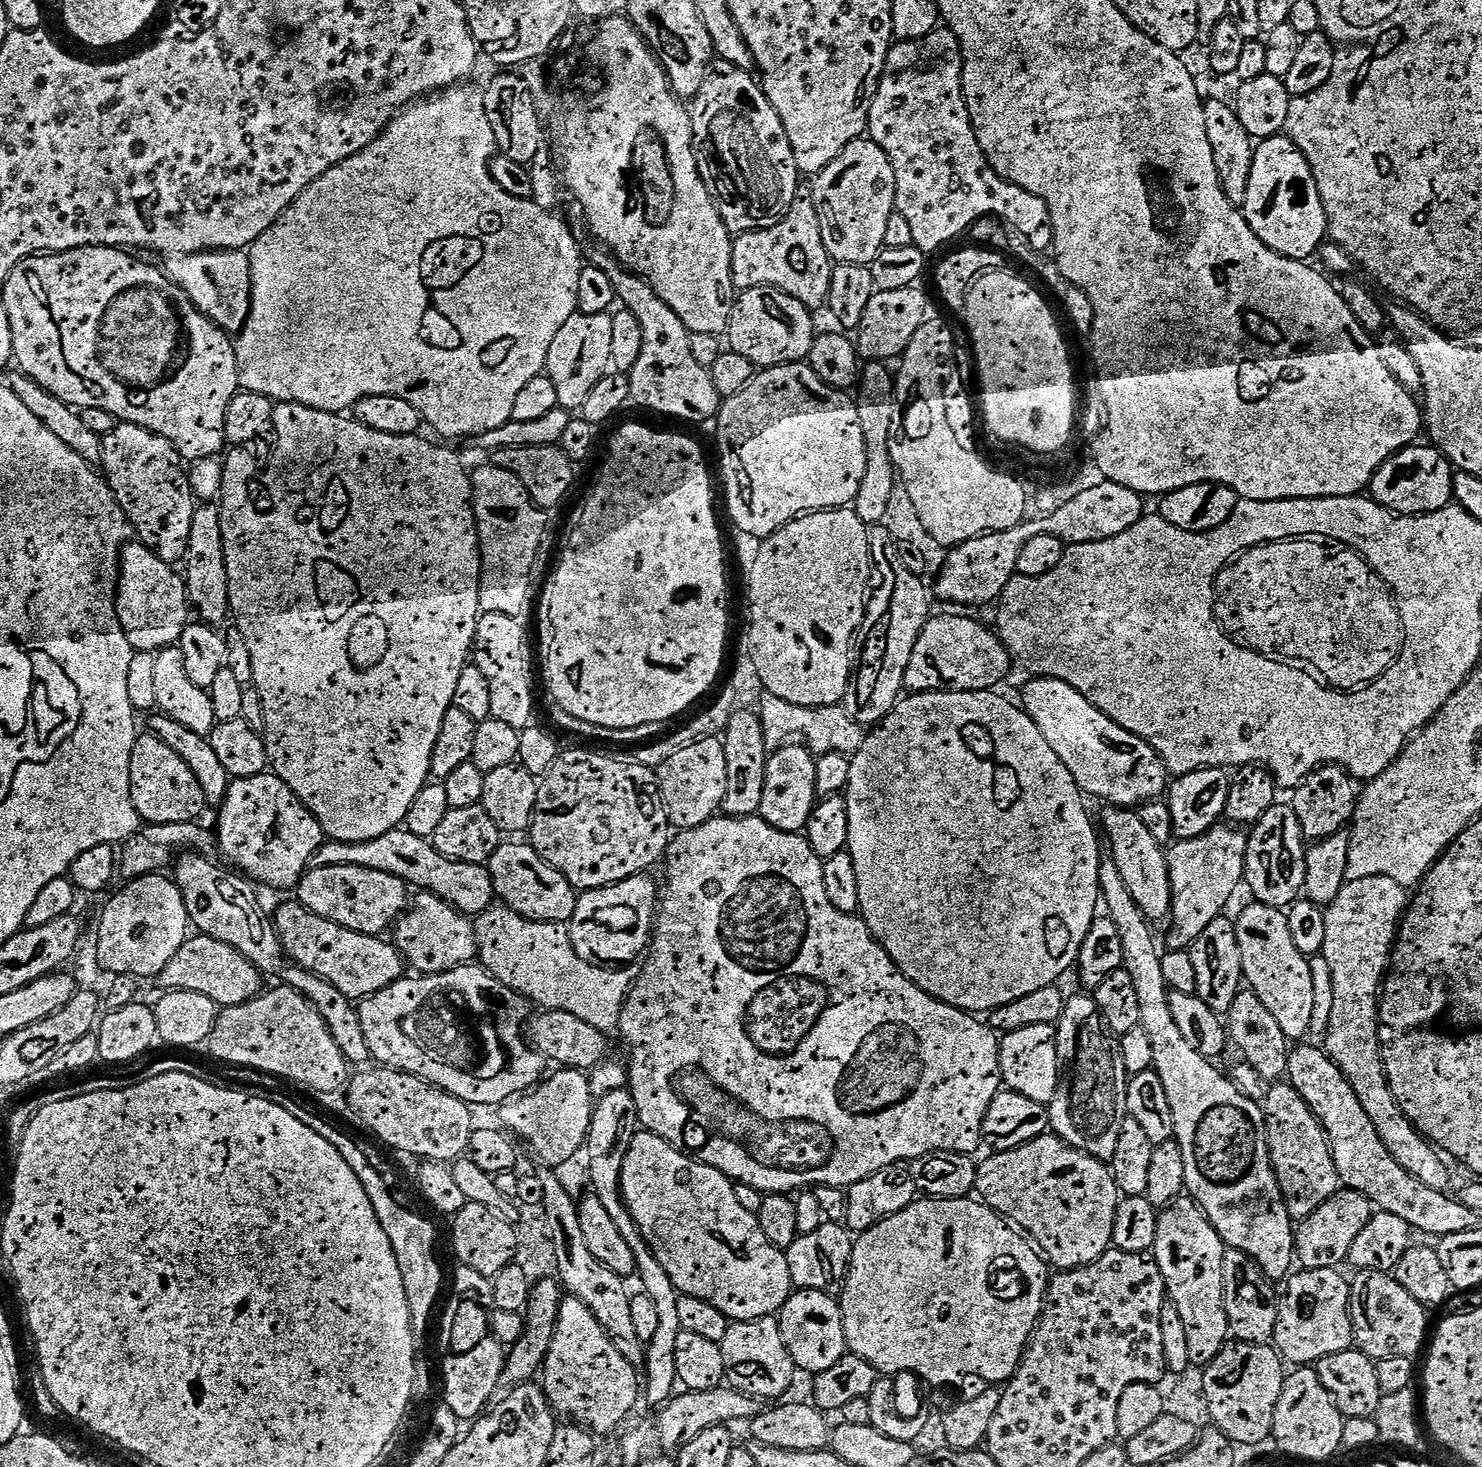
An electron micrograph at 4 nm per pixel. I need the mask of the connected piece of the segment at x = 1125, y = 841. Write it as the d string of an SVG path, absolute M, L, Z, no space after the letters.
M1139 814L1116 815L1120 816L1104 816L1098 820L1099 827L1106 837L1107 847L1108 844L1112 847L1110 858L1118 868L1126 890L1130 890L1130 898L1138 902L1145 921L1167 921L1172 910L1172 887L1168 878L1168 857L1165 849L1156 841L1154 834L1150 834L1150 830L1142 826Z

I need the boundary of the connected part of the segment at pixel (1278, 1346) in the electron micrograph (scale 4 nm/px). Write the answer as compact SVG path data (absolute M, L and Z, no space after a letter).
M1335 1268L1298 1272L1287 1277L1284 1297L1281 1295L1278 1300L1274 1347L1289 1365L1314 1366L1330 1354L1347 1352L1353 1347L1350 1280Z

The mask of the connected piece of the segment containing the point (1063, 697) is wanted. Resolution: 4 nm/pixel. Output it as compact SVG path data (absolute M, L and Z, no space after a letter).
M1049 676L1029 681L1024 688L1023 710L1038 726L1042 738L1050 742L1050 750L1070 770L1085 797L1097 796L1108 804L1117 804L1117 809L1132 810L1165 795L1170 773L1148 743L1102 714L1074 686Z

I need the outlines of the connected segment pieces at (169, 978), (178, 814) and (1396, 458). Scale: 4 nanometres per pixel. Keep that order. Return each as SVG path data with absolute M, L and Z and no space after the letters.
M192 934L184 941L184 945L177 949L170 962L166 962L166 966L160 971L158 983L164 990L206 994L206 998L210 998L220 1008L242 1006L246 999L244 967L246 967L244 955L234 946L218 942L218 938Z
M143 734L132 744L132 753L128 756L128 792L131 807L136 809L141 821L148 824L186 824L197 819L196 811L202 805L202 793L196 776L186 766L183 758L164 740L151 734Z
M1409 446L1396 452L1374 474L1370 485L1371 499L1397 516L1425 516L1453 503L1454 469L1447 456L1435 446Z

